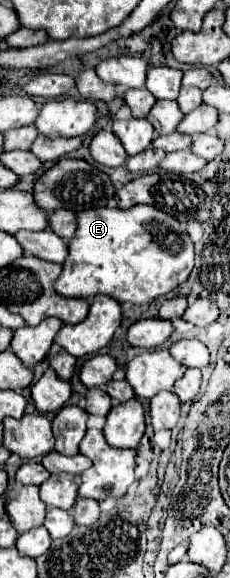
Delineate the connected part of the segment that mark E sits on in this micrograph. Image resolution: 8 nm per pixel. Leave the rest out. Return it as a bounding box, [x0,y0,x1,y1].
[55,204,193,304]

